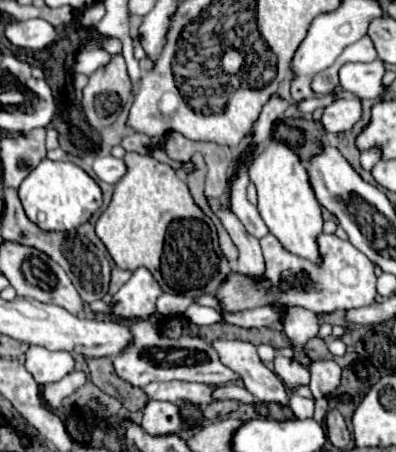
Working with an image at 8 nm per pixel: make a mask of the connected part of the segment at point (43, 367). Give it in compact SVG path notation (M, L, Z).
M29 346L25 352L25 368L37 384L59 382L73 372L73 356L69 352L51 352L43 346Z

